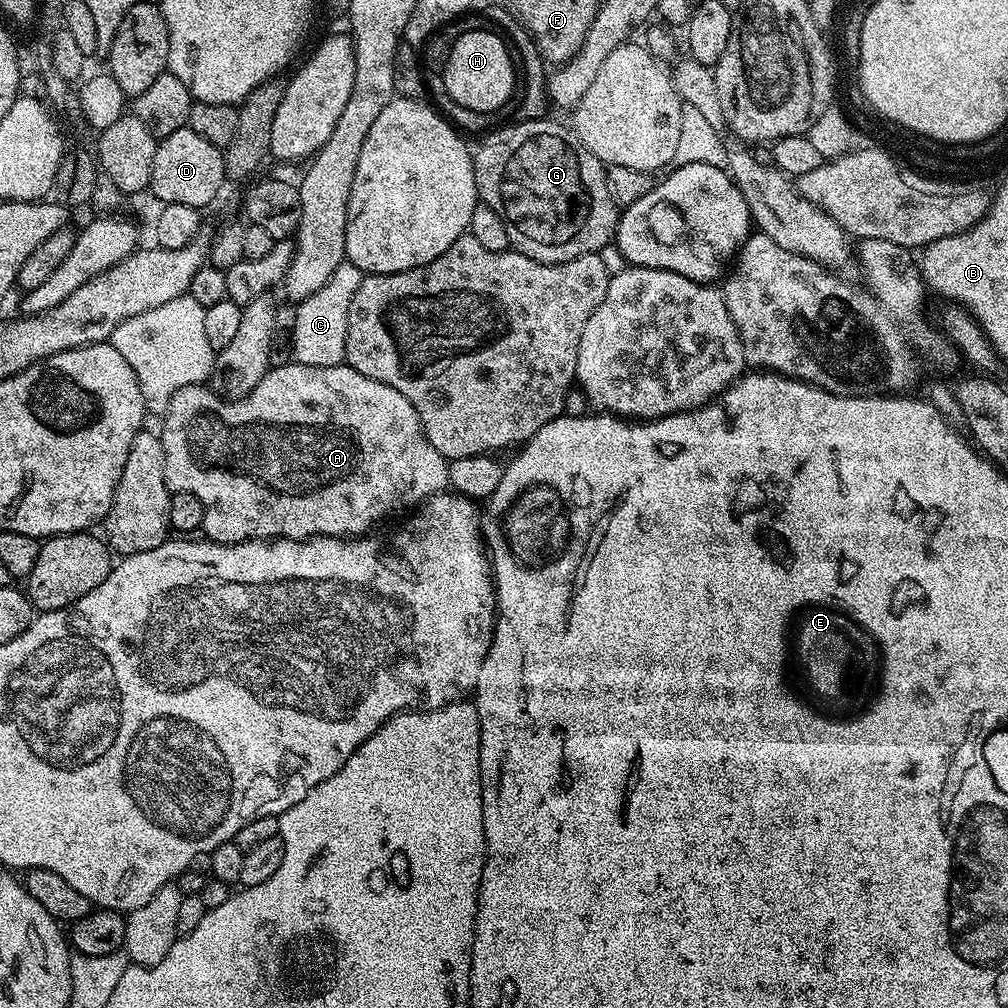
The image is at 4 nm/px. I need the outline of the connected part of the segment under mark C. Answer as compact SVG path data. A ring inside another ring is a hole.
M342 263L338 266L338 270L334 270L330 282L322 286L322 290L314 290L310 298L299 301L292 331L292 354L295 363L323 368L345 363L344 351L346 350L346 326L350 314L350 298L354 298L364 277L365 273L359 263Z

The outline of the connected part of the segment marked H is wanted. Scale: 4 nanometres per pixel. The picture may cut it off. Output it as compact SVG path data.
M482 29L462 33L454 42L454 46L448 49L448 61L443 71L446 90L450 98L458 106L464 106L469 110L496 113L511 97L518 81L518 68L511 60L508 53L509 47L509 41L496 30Z

